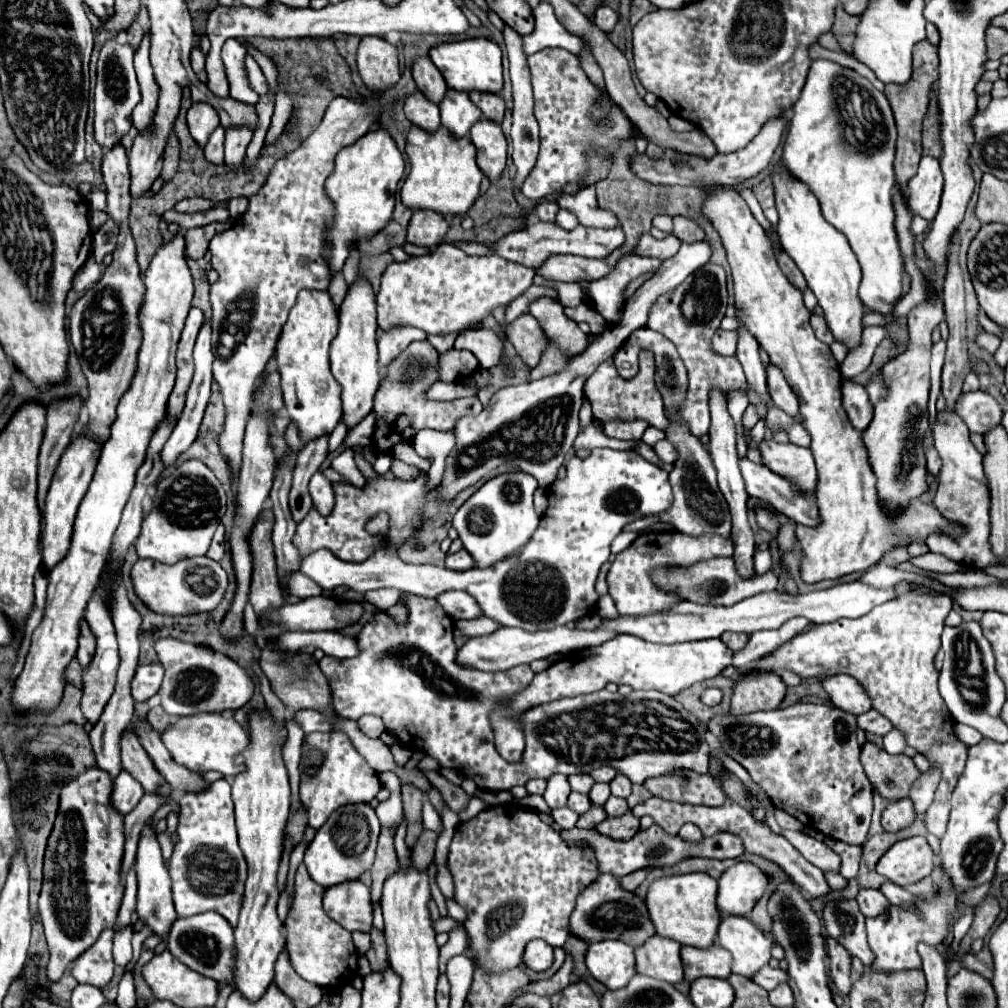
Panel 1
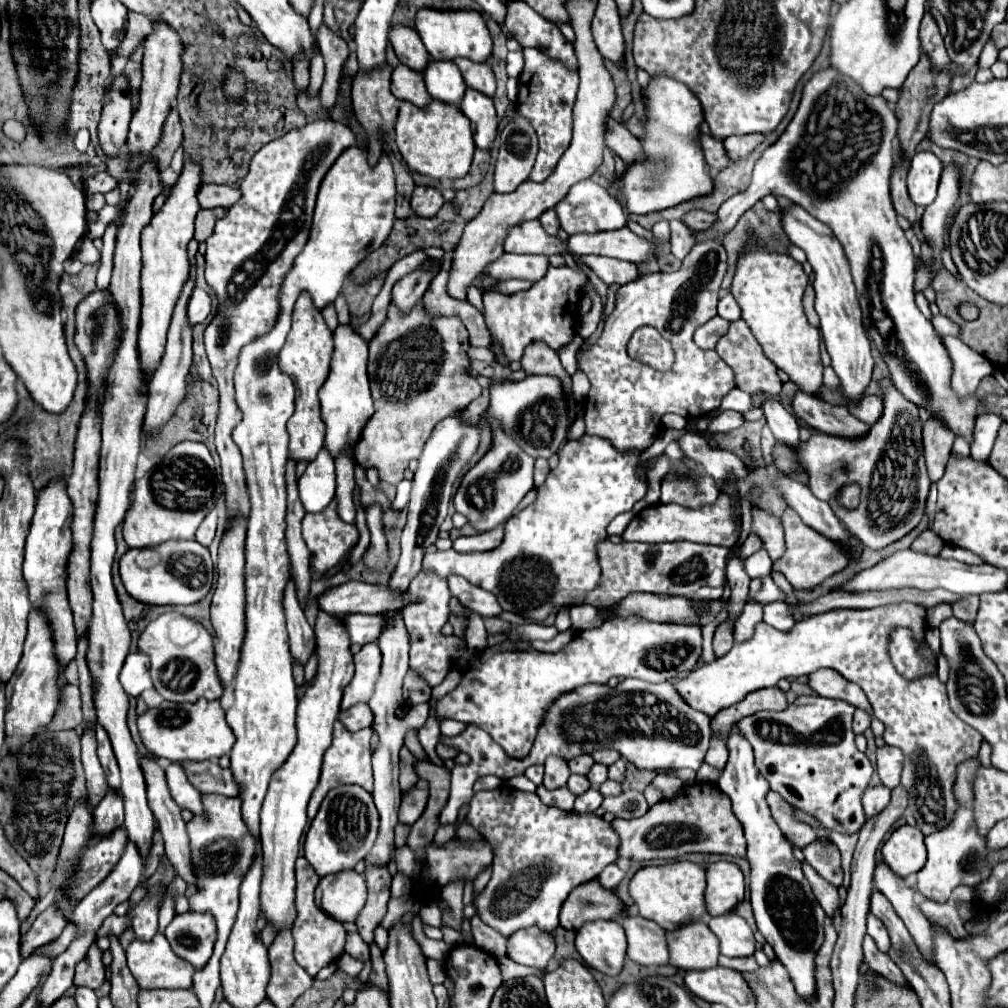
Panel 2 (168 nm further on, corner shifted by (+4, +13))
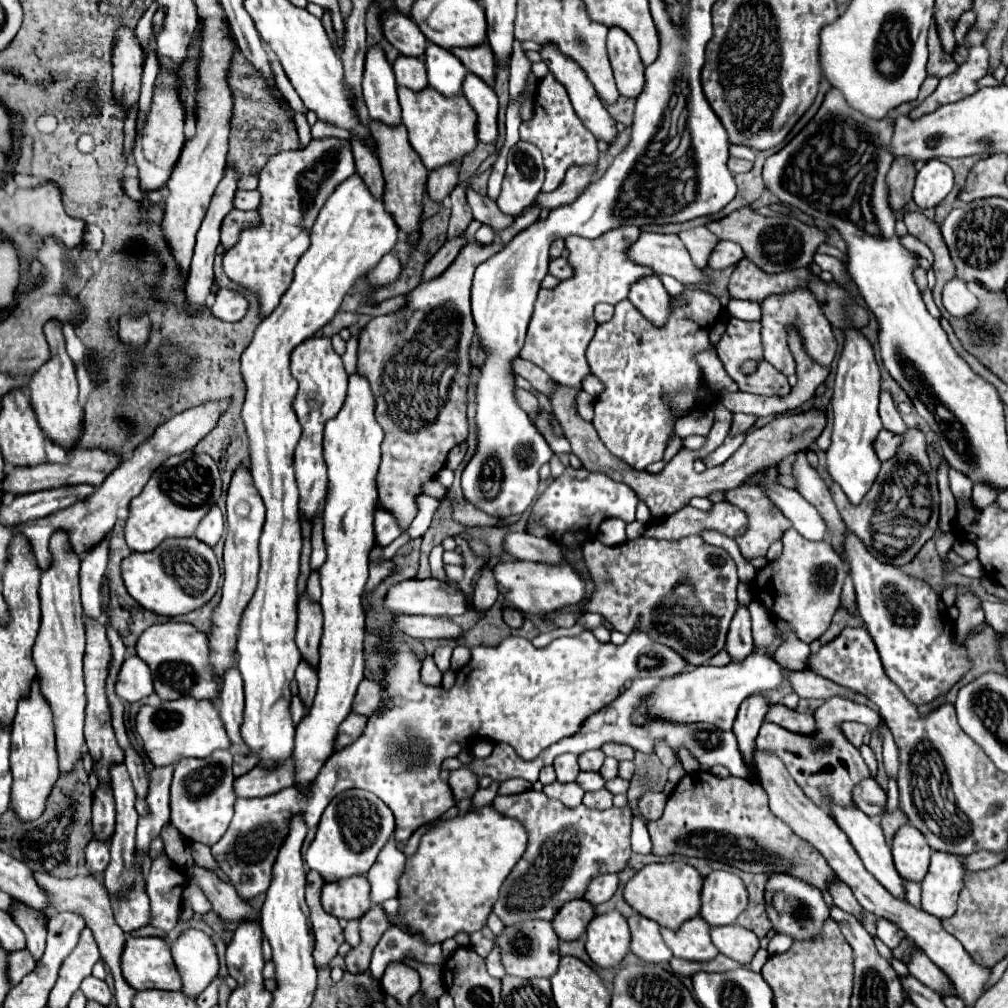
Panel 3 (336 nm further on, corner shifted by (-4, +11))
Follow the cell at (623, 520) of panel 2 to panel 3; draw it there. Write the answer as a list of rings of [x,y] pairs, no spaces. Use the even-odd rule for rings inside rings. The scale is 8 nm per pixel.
[[[619,518],[605,520],[599,528],[597,538],[603,540],[603,544],[623,544],[627,540],[625,538],[625,528],[627,528],[627,522],[623,522]]]

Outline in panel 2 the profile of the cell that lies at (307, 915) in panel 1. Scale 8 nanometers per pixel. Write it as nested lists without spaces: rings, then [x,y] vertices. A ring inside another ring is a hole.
[[[301,856],[297,858],[297,920],[293,924],[293,940],[295,940],[295,960],[297,964],[309,974],[317,976],[317,972],[327,966],[329,962],[335,962],[343,954],[345,946],[345,928],[339,920],[325,914],[313,900],[313,892],[319,884],[319,876],[311,868],[311,864]]]

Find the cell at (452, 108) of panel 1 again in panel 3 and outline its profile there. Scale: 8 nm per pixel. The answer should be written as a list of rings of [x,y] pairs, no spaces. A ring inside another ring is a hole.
[[[429,44],[425,50],[425,66],[429,86],[433,86],[439,94],[443,96],[461,94],[463,82],[469,72],[451,52],[443,52],[443,48],[435,48],[435,44]]]

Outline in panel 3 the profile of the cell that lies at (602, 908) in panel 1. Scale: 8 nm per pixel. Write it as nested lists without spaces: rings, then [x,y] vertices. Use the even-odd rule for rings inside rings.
[[[583,898],[571,900],[563,904],[563,908],[557,912],[553,920],[553,928],[561,940],[577,940],[585,934],[593,916],[595,916],[593,904],[589,904]]]

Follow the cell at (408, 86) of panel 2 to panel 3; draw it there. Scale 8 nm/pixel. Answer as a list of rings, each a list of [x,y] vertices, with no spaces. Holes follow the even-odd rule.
[[[399,56],[393,64],[393,72],[397,78],[399,86],[405,86],[413,92],[421,92],[423,88],[427,88],[427,70],[423,64],[423,58],[407,58],[407,56]]]

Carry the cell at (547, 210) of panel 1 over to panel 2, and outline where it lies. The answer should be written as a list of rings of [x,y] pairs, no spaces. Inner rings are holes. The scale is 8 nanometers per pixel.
[[[547,210],[545,214],[541,214],[539,222],[541,222],[541,226],[543,226],[543,230],[545,230],[547,234],[557,236],[557,232],[559,232],[559,220],[557,220],[555,210]]]

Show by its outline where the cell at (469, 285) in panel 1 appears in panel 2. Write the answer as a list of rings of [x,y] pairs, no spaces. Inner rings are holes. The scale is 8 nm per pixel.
[[[503,254],[497,262],[487,266],[487,274],[493,278],[509,280],[509,278],[523,278],[537,282],[547,274],[549,258],[543,254]]]

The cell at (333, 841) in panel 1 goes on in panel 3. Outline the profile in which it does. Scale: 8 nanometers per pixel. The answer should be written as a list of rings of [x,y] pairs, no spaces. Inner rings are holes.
[[[345,790],[337,794],[325,808],[317,836],[311,842],[305,862],[311,870],[319,872],[325,882],[365,874],[375,862],[379,848],[389,840],[395,828],[395,818],[389,806],[367,790]]]

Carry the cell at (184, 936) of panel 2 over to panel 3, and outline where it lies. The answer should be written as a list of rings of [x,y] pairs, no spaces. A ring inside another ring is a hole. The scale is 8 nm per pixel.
[[[189,928],[171,944],[173,960],[183,976],[183,992],[199,996],[219,972],[217,948],[203,930]]]

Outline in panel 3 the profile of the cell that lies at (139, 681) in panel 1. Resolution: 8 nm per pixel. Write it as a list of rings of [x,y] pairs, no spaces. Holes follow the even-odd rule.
[[[129,656],[123,662],[123,668],[117,680],[117,692],[129,704],[141,702],[143,698],[155,692],[151,670],[139,656]]]

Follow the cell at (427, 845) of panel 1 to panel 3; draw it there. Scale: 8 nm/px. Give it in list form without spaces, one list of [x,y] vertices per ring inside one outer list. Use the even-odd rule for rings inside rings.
[[[465,766],[459,770],[451,770],[447,782],[449,782],[449,788],[453,790],[455,802],[461,802],[463,798],[471,798],[477,792],[477,780],[475,776],[471,776],[471,770]]]

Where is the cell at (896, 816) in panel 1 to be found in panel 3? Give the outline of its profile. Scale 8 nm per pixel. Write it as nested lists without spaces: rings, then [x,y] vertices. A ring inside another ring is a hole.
[[[867,778],[863,784],[855,786],[853,800],[867,816],[879,816],[887,808],[887,792],[873,778]]]

